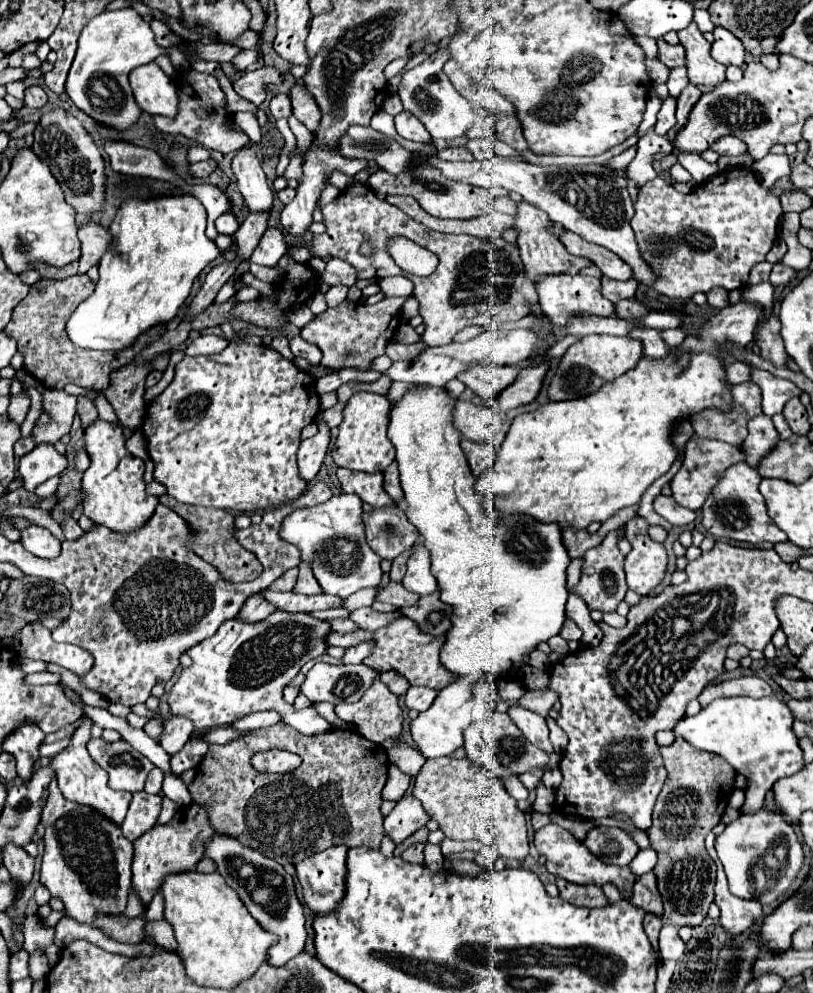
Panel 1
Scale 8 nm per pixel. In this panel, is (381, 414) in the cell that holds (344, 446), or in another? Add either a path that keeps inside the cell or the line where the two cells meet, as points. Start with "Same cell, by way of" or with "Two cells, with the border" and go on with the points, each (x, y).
Same cell, by way of (351, 446), (360, 425)

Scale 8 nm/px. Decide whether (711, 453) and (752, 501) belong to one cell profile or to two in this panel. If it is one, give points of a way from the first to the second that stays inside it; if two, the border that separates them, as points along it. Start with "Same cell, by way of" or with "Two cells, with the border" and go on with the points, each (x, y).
Two cells, with the border (699, 511), (704, 505), (705, 499), (713, 492), (713, 487), (724, 475), (724, 472), (730, 466), (746, 461)

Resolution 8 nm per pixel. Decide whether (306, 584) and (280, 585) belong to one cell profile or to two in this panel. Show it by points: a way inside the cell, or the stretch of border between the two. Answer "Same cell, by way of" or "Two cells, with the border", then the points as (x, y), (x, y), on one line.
Two cells, with the border (293, 591), (298, 579), (298, 566)

